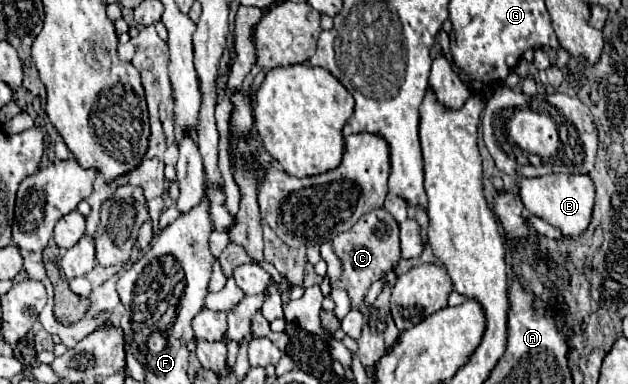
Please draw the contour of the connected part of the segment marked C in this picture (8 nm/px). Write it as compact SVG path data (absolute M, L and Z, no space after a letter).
M374 209L372 213L366 213L364 217L360 217L352 229L336 235L332 239L332 247L342 263L342 275L340 275L338 287L348 291L348 297L352 301L352 309L360 309L364 305L364 297L366 297L368 287L376 279L382 279L388 271L392 271L400 261L398 223L388 211Z

